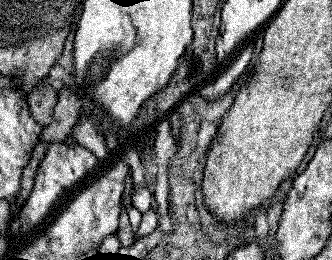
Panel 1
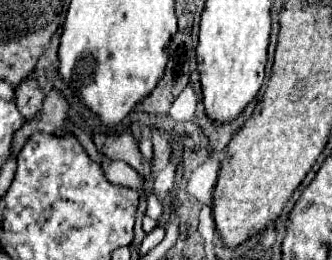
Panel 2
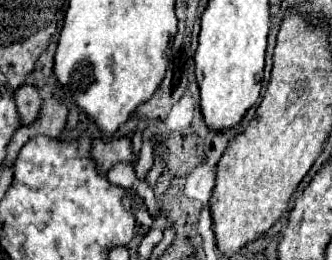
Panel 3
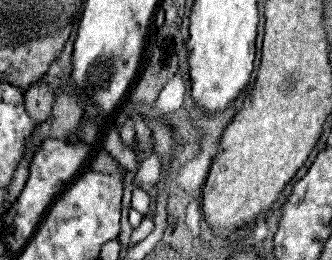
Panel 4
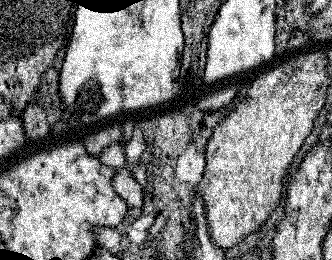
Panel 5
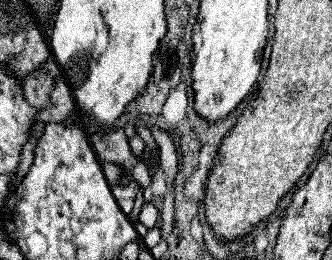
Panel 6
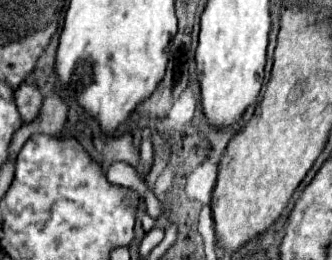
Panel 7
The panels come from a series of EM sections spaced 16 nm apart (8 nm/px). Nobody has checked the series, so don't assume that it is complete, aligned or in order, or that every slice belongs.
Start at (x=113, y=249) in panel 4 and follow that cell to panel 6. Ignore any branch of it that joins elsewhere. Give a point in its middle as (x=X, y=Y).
(x=129, y=255)

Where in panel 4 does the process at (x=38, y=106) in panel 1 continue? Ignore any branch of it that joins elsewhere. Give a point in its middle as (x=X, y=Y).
(x=39, y=98)

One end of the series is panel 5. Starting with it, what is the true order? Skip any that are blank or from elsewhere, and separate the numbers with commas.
5, 3, 7, 2, 4, 6, 1

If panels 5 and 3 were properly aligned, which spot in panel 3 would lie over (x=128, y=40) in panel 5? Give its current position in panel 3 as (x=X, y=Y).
(x=120, y=21)

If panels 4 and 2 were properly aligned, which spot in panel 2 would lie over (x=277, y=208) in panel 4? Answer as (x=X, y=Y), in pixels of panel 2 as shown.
(x=286, y=213)

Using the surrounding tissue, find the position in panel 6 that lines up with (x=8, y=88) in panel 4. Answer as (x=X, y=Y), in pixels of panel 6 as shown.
(x=6, y=79)

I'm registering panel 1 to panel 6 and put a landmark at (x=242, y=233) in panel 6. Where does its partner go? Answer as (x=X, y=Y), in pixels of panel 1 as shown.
(x=241, y=218)

